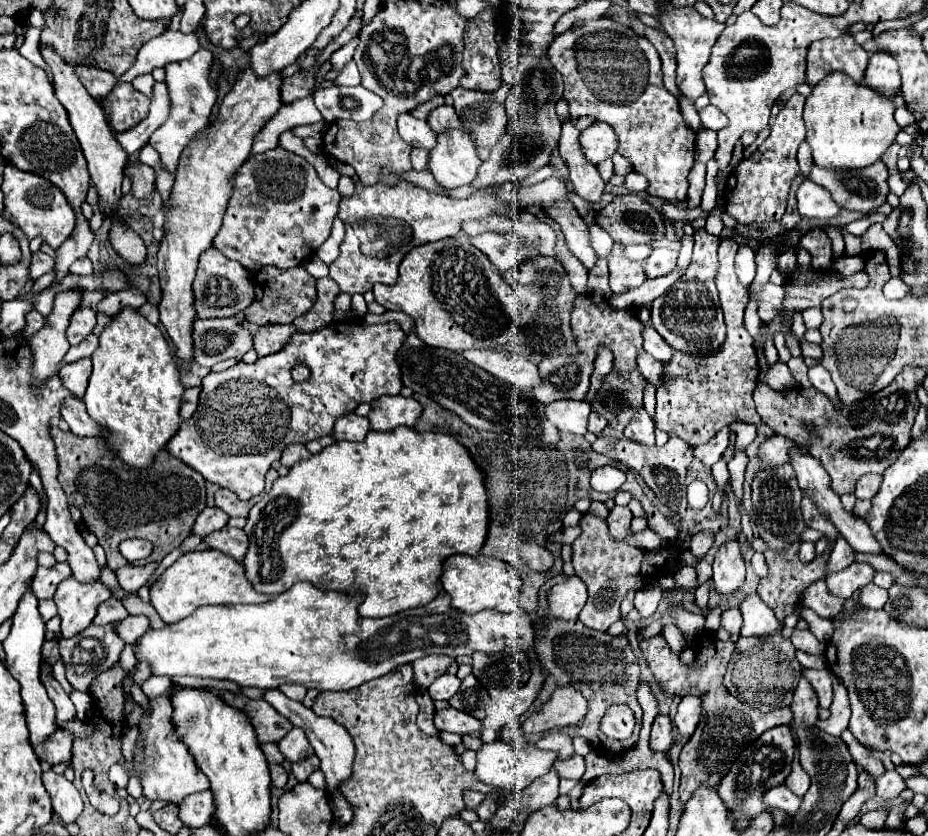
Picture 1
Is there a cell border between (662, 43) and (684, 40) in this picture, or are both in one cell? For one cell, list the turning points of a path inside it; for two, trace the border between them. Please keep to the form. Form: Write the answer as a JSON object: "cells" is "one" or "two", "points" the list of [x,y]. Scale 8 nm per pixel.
{"cells":"two","points":[[662,29],[673,40],[675,46],[677,60],[676,82],[678,88],[680,89],[680,92],[684,96]]}

